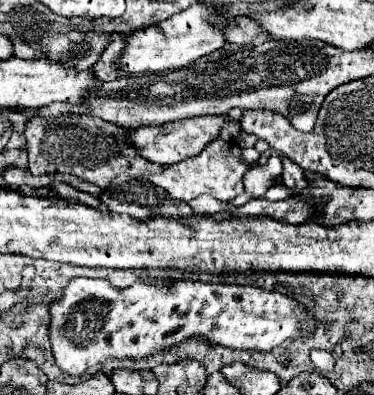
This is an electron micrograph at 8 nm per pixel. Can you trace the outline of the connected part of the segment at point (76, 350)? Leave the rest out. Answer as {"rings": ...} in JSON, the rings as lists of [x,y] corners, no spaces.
{"rings":[[[73,278],[63,288],[63,296],[49,304],[49,314],[53,358],[75,378],[107,360],[139,360],[167,352],[187,338],[203,338],[231,350],[271,352],[287,340],[311,336],[317,328],[309,310],[291,296],[257,286],[203,282],[135,282],[119,290],[105,278]]]}

